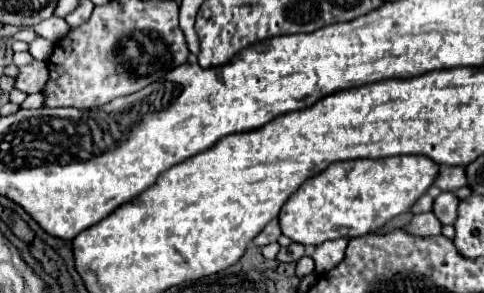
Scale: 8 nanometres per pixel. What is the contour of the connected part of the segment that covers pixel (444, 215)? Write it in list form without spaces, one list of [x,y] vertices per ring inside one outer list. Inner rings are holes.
[[[440,193],[432,205],[432,213],[438,217],[442,225],[454,223],[456,209],[458,209],[458,197],[454,193]]]

